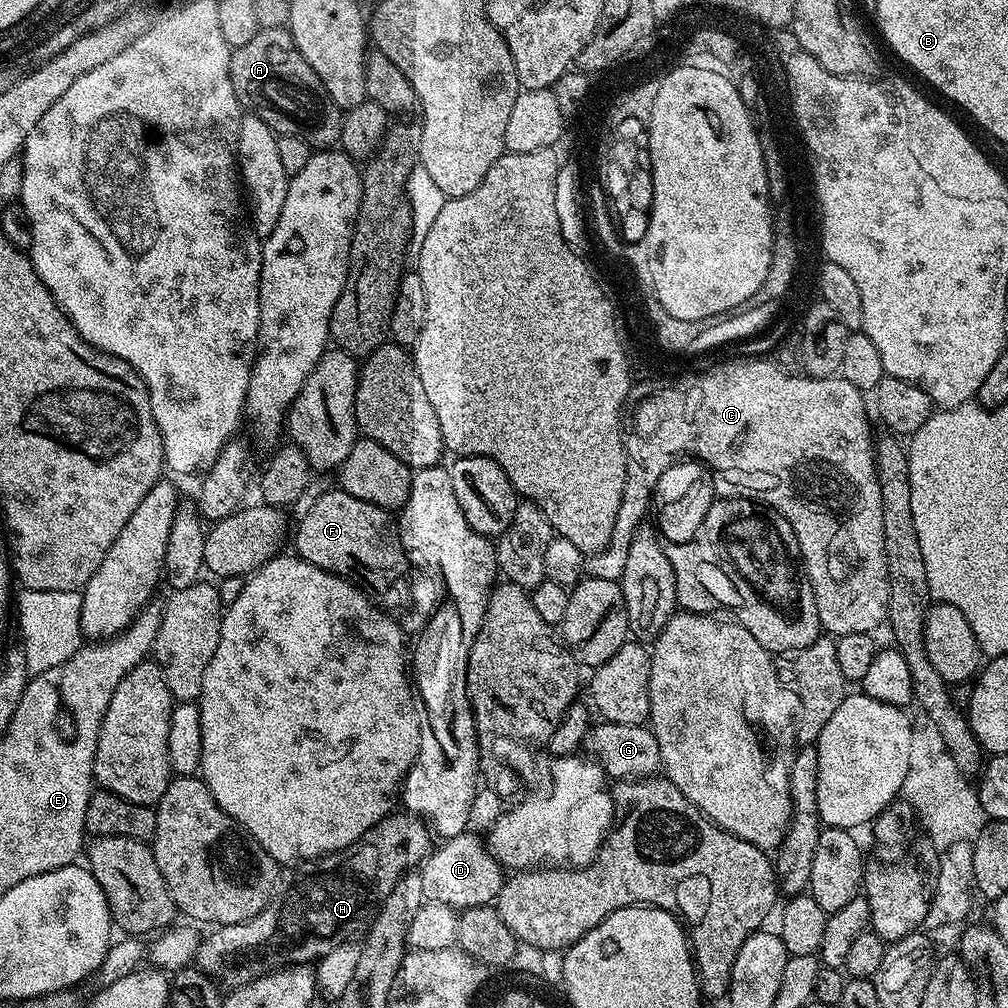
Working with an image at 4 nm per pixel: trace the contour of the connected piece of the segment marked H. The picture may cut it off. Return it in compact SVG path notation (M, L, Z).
M403 810L397 811L395 814L384 816L373 828L366 830L366 834L362 834L362 838L358 838L350 847L344 849L343 852L330 852L326 856L301 863L299 866L293 867L288 877L279 881L278 887L272 893L272 899L268 901L267 906L258 914L254 914L254 918L250 918L246 922L238 922L237 924L222 924L211 929L212 932L208 937L206 935L199 941L199 948L194 959L195 967L201 968L211 980L223 986L225 989L240 988L244 984L249 984L252 980L257 980L260 976L265 976L267 972L276 972L280 968L286 968L289 964L312 964L319 962L323 956L330 954L330 950L334 950L340 944L346 944L353 941L361 934L367 933L368 927L372 925L372 919L376 917L376 913L380 910L380 903L386 898L386 894L390 894L393 886L400 881L409 870L415 869L417 865L425 860L429 852L434 847L434 836L427 824L418 816L411 815Z

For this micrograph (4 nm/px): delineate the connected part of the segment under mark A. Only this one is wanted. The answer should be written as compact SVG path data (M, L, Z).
M287 27L266 29L261 28L246 42L246 46L235 49L230 58L230 82L234 86L236 96L241 105L251 115L266 122L273 132L282 136L302 138L314 150L328 150L340 139L340 131L344 125L344 112L327 94L318 74L302 58L294 38L288 33Z

